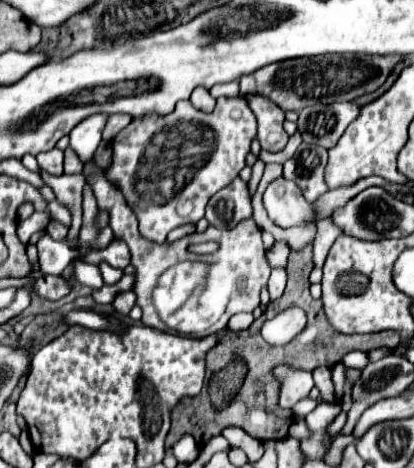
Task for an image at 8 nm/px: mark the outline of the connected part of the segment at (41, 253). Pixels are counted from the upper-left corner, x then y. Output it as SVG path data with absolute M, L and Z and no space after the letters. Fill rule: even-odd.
M44 234L38 244L38 262L40 262L40 270L44 274L62 274L64 268L72 262L72 260L80 260L80 252L78 250L70 250L68 246L64 246L62 242L52 240L48 234Z

